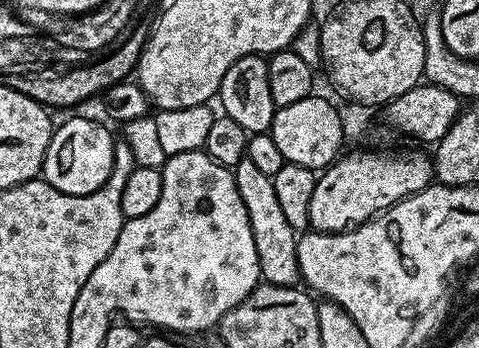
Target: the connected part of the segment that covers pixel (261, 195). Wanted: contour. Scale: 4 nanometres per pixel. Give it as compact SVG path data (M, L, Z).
M246 159L235 167L236 186L242 195L242 203L246 207L246 215L250 219L250 231L254 235L254 251L258 251L258 267L261 278L269 285L295 286L301 280L296 243L298 230L290 227L282 206L278 204L278 195L274 195L274 183L270 177L262 175L254 163Z

